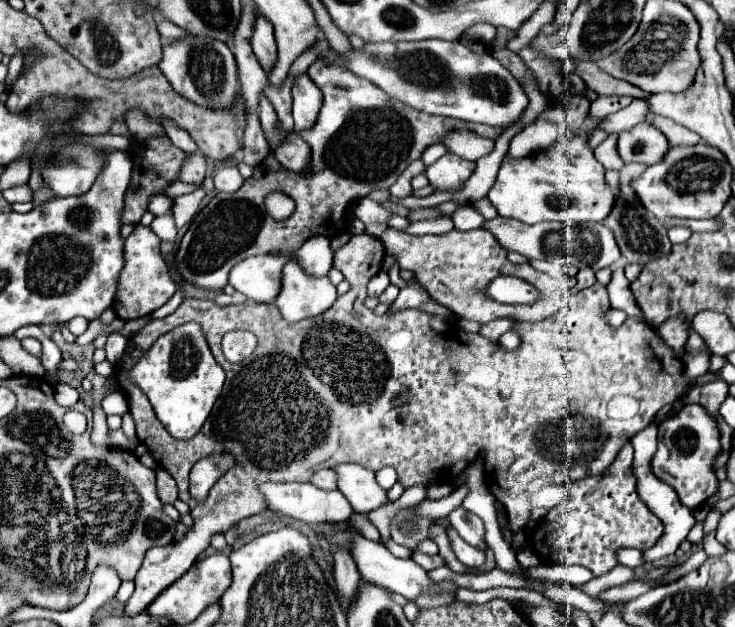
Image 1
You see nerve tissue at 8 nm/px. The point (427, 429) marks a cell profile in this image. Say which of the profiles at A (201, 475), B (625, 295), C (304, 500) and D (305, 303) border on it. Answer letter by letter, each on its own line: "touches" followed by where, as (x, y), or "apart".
A: touches (216, 481)
B: touches (609, 297)
C: touches (276, 481)
D: touches (303, 318)

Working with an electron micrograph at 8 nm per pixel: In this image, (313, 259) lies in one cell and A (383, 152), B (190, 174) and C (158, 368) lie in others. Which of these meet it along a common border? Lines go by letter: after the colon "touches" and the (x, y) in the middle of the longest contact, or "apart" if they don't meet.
A: touches (308, 238)
B: apart
C: apart

